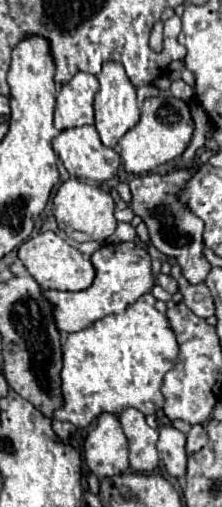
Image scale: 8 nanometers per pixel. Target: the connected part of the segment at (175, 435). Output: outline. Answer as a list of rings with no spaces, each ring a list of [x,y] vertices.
[[[166,425],[160,427],[160,439],[158,439],[158,451],[160,459],[166,465],[166,471],[172,477],[184,477],[186,475],[186,437],[176,427]]]

